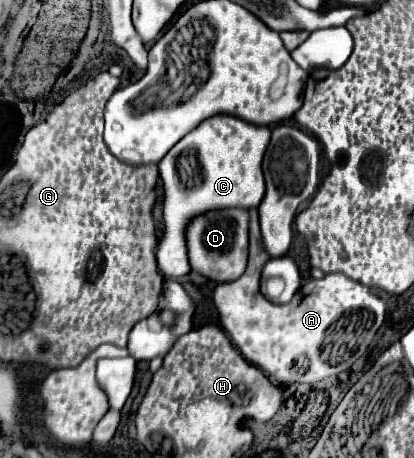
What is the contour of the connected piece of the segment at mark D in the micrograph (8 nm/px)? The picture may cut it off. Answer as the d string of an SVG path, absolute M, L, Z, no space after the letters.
M221 209L193 219L187 227L187 247L189 263L195 273L201 273L215 283L237 281L237 277L241 277L247 269L249 213L245 209Z

